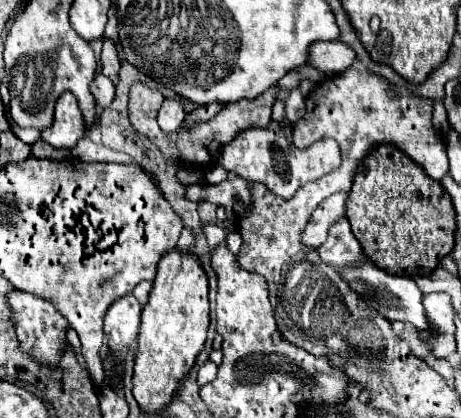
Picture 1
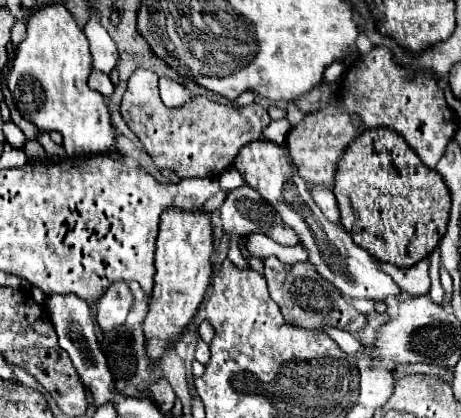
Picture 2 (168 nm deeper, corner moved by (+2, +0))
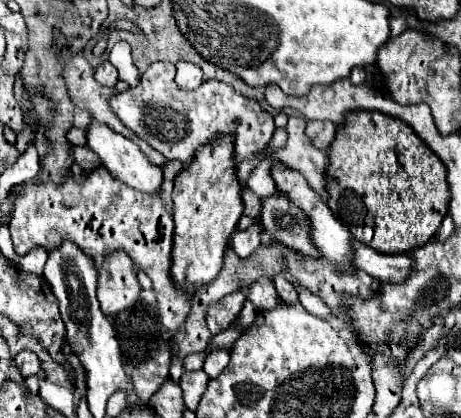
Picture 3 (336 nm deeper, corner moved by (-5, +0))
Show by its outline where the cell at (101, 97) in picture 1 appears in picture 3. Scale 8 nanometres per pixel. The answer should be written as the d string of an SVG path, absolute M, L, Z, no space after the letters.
M109 61L101 63L101 65L97 67L97 71L95 71L95 81L101 83L101 85L105 85L105 87L115 87L115 83L119 81L115 67L113 67Z

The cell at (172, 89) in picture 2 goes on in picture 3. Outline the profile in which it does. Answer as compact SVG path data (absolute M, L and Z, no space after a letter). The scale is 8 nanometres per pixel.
M177 63L177 75L175 75L175 83L185 89L185 91L193 91L203 83L203 73L199 67L191 65L191 63Z

